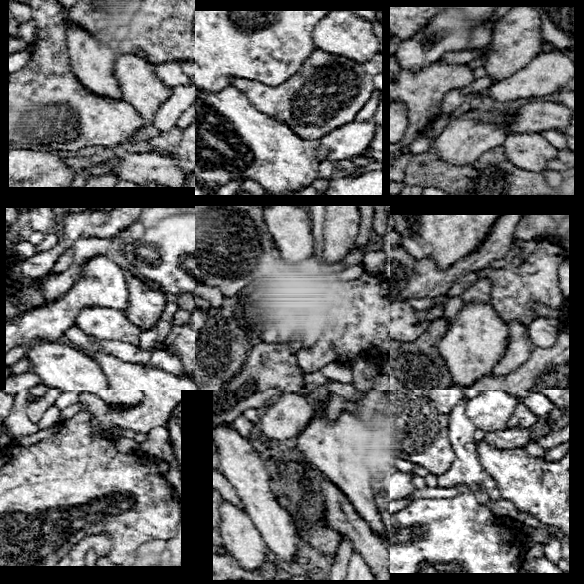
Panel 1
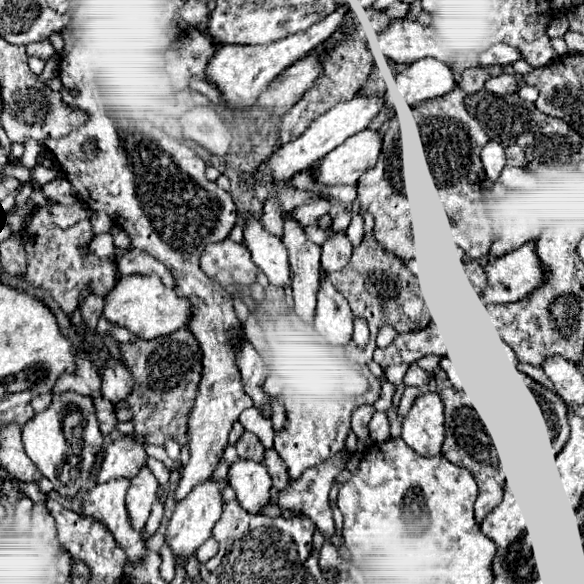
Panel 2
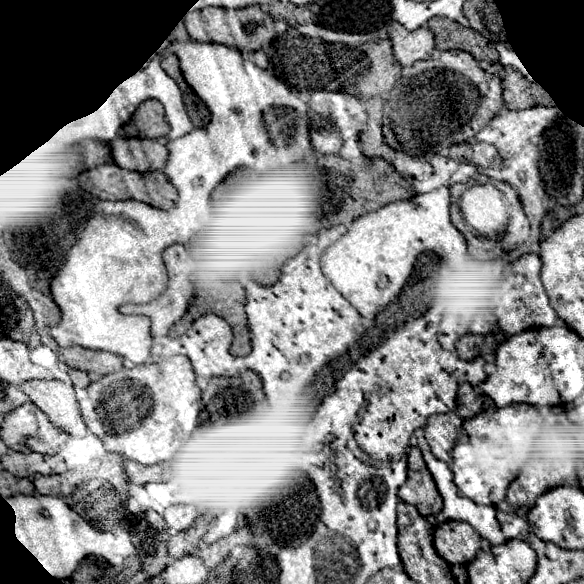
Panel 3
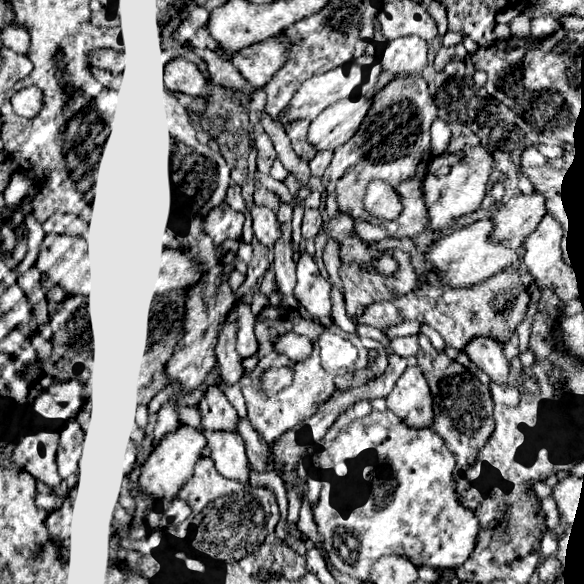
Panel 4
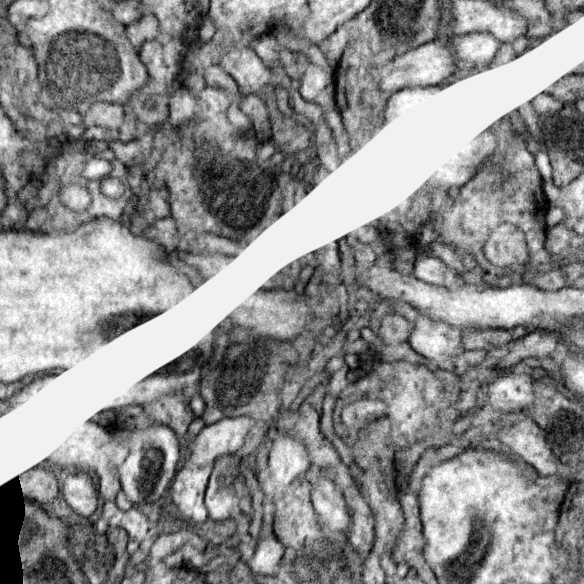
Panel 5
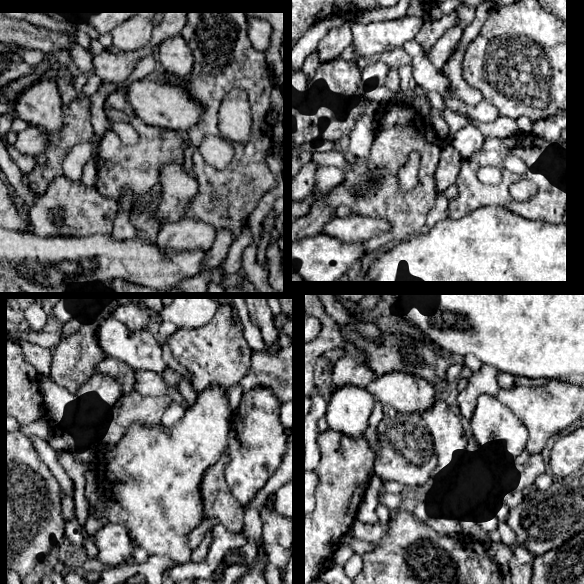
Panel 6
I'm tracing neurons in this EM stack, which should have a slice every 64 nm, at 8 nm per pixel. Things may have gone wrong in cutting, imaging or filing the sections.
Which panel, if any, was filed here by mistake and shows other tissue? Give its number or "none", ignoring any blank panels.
3

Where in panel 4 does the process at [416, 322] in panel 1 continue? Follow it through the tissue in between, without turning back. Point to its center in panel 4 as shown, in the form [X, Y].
[45, 348]

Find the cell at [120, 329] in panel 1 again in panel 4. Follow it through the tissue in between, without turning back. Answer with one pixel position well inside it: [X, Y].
[71, 450]

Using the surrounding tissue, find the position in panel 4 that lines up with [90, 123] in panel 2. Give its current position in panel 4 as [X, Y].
[30, 76]

